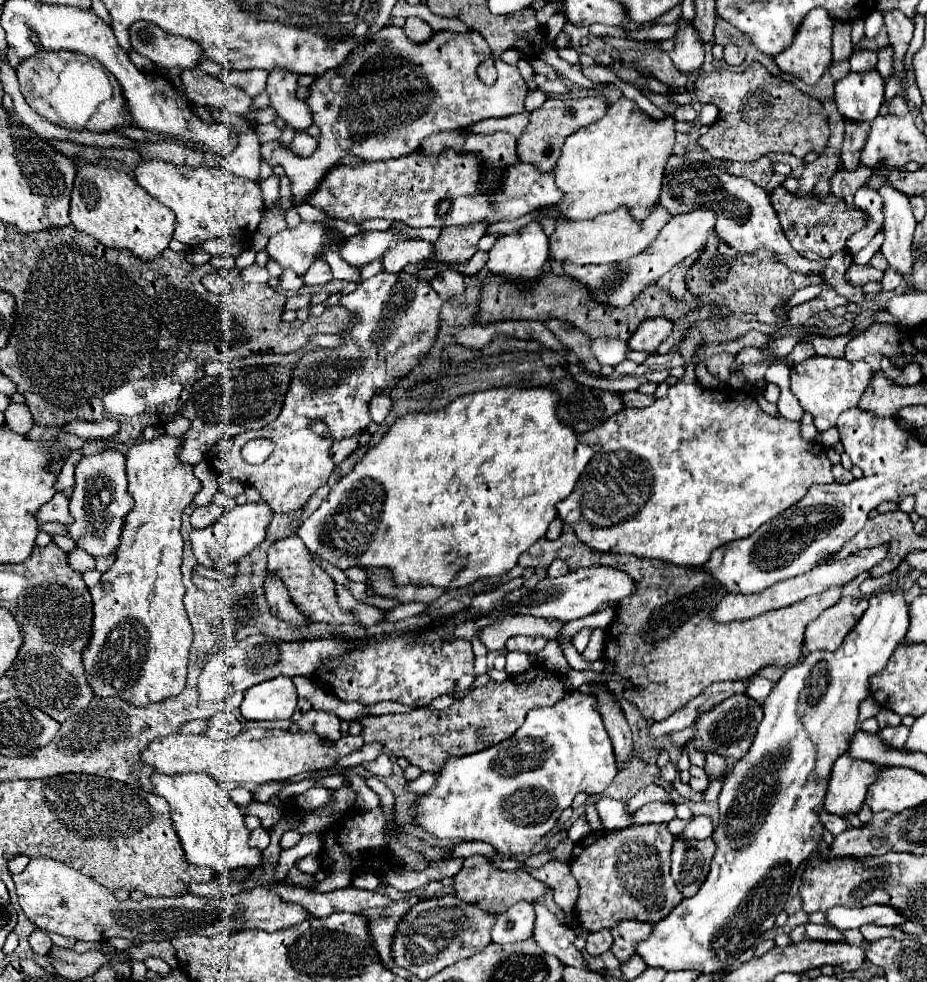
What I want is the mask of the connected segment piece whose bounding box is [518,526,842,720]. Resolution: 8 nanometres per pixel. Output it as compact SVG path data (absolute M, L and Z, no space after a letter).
M564 526L564 532L558 540L550 542L546 538L538 540L528 548L526 554L520 556L518 564L528 568L548 568L556 558L568 562L570 570L588 568L588 566L612 566L622 572L626 572L634 584L636 592L616 606L614 620L606 626L604 634L604 654L602 660L606 664L606 672L620 674L624 680L632 684L632 690L624 688L624 698L638 706L642 716L646 720L664 720L674 712L674 708L680 708L686 704L686 700L698 696L714 682L726 682L726 680L746 680L754 676L764 666L792 666L802 656L802 642L804 642L804 630L808 622L818 618L826 608L834 606L834 602L840 600L842 588L828 588L826 592L818 596L808 596L806 600L800 600L792 606L786 606L782 610L772 610L766 614L760 614L756 618L744 620L744 622L730 622L730 624L718 624L710 620L710 610L718 604L722 596L726 596L726 590L708 574L702 570L692 570L684 566L674 566L668 562L658 560L642 560L638 556L626 556L626 554L604 554L594 552L586 548L572 532Z

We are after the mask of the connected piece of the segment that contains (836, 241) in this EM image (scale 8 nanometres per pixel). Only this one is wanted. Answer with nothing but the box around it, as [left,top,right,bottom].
[770,186,866,260]

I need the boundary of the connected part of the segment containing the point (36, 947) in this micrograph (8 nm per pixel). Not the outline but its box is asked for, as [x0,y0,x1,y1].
[30,930,52,954]

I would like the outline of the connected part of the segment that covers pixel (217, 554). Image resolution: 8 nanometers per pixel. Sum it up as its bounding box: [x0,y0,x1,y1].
[190,502,272,568]

